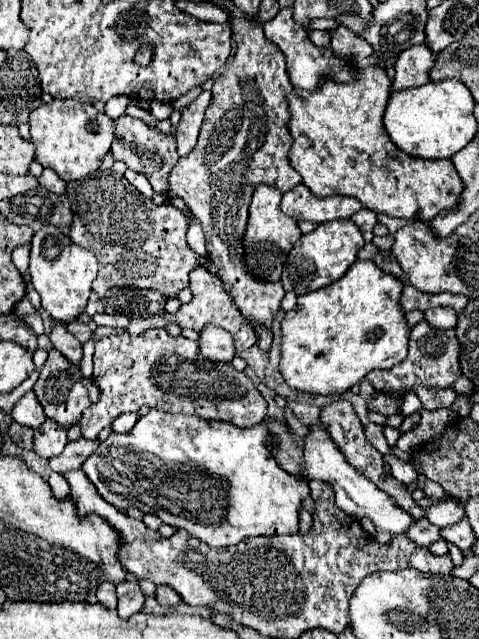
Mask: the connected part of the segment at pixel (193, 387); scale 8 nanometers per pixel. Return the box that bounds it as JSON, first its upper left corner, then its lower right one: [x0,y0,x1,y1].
[80,328,266,440]

